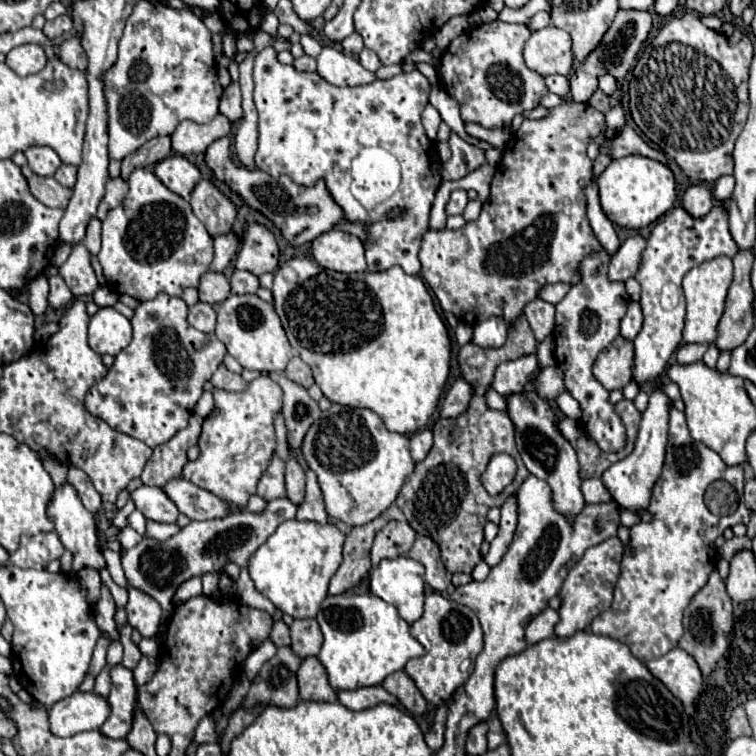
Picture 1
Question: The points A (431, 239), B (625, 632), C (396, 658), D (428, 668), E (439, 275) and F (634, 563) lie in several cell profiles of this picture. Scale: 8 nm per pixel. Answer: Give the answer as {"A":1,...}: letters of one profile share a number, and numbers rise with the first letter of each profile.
{"A":1,"B":2,"C":3,"D":4,"E":1,"F":2}

